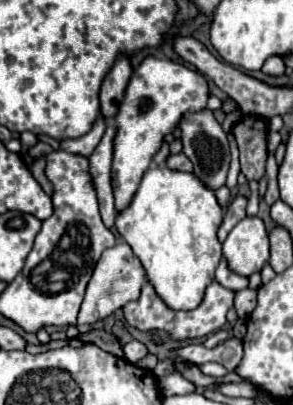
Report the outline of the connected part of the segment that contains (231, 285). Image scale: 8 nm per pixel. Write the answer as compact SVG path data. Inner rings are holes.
M221 260L221 262L219 262L217 272L215 272L215 280L217 280L221 286L225 286L225 288L229 288L229 290L233 290L233 292L247 288L247 278L243 278L243 276L239 276L239 274L231 272L231 270L227 268L227 262L225 262L225 260Z

